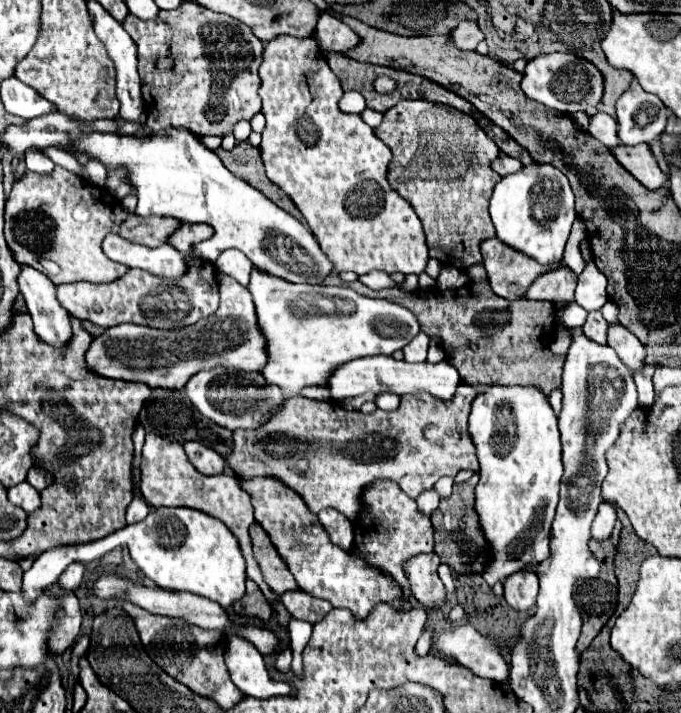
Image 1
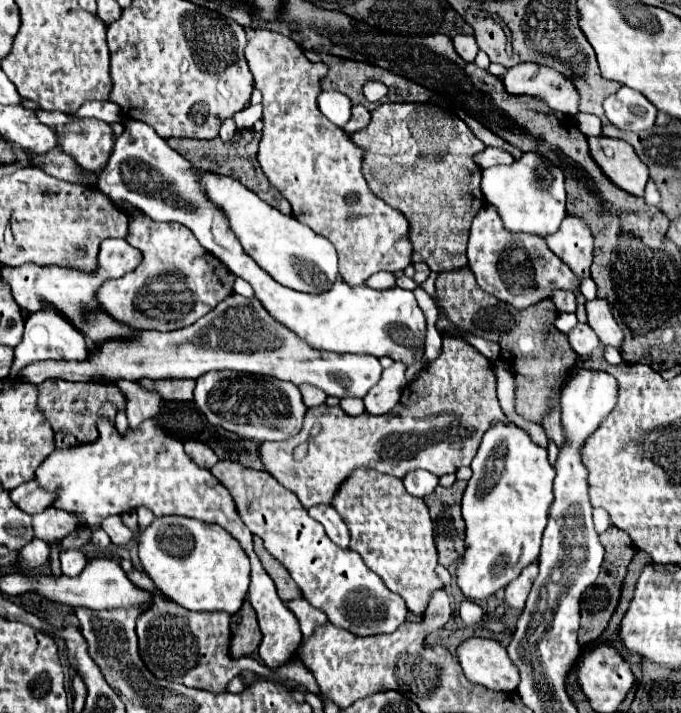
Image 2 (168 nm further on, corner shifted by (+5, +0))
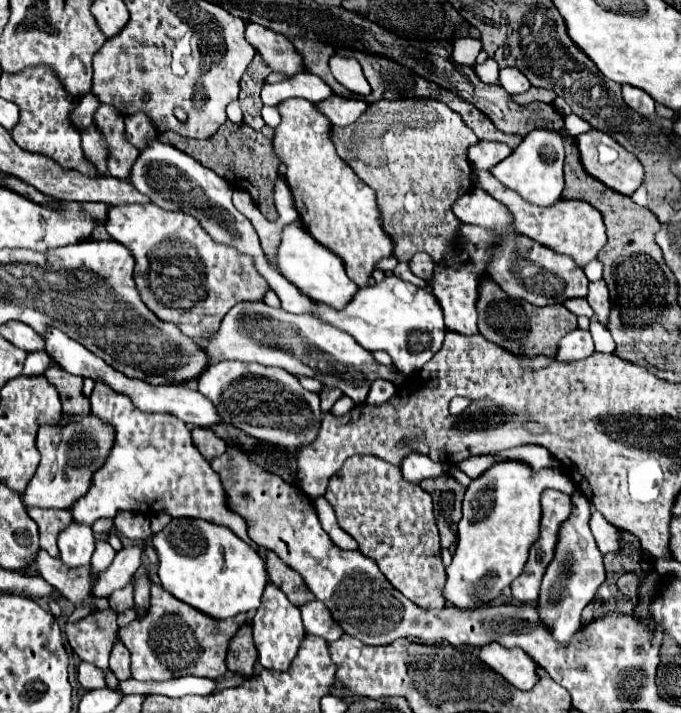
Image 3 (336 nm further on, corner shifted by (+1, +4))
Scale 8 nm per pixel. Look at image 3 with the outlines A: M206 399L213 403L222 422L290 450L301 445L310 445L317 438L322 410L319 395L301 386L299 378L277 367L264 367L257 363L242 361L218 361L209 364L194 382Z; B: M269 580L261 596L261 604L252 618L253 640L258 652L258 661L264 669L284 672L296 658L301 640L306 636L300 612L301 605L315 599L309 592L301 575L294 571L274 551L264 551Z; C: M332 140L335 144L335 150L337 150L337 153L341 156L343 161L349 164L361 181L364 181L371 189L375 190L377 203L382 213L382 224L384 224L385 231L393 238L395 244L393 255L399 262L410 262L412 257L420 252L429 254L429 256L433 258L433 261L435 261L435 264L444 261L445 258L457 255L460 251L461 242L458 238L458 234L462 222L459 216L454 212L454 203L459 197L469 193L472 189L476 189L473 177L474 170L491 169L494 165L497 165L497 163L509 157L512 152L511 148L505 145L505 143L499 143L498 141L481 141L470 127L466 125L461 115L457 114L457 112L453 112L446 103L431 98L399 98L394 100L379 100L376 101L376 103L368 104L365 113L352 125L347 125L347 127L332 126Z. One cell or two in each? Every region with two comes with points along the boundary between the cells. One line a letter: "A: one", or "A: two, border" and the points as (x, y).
A: one
B: two, border (270, 581), (295, 605), (300, 607)
C: two, border (480, 140), (467, 150), (467, 160), (474, 169)

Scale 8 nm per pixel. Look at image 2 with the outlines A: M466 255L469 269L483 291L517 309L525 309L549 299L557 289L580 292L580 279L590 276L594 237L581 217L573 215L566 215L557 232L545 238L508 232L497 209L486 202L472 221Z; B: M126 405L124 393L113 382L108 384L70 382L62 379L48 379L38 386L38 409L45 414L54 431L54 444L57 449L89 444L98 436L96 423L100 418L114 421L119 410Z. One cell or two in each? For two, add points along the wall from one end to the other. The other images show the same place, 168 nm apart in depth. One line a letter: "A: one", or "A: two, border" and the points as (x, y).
A: two, border (544, 238), (547, 246), (579, 280)
B: one

